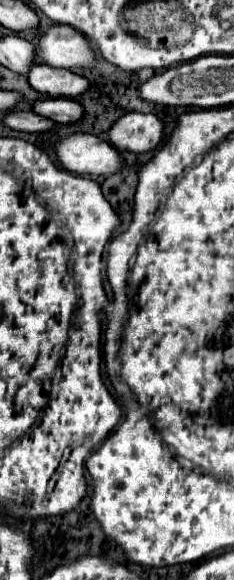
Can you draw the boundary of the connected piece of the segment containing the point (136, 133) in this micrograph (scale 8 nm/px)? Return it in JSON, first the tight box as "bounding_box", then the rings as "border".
{"bounding_box":[108,113,162,153],"border":[[[128,113],[122,115],[108,131],[110,143],[120,151],[146,153],[162,141],[162,123],[156,115]]]}

